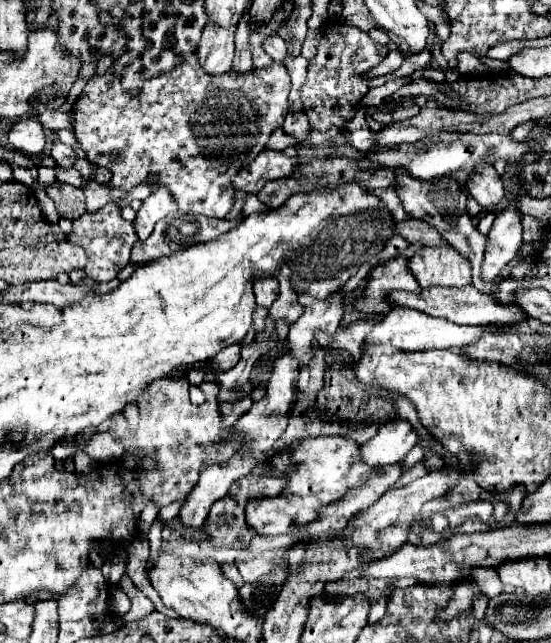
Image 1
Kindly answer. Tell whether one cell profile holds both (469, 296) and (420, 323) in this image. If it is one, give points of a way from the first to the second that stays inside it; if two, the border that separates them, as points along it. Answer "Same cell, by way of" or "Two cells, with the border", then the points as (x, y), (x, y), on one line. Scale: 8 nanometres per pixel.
Two cells, with the border (390, 307), (416, 309), (421, 313), (426, 313), (428, 316), (448, 319), (460, 326), (482, 325), (487, 327)

